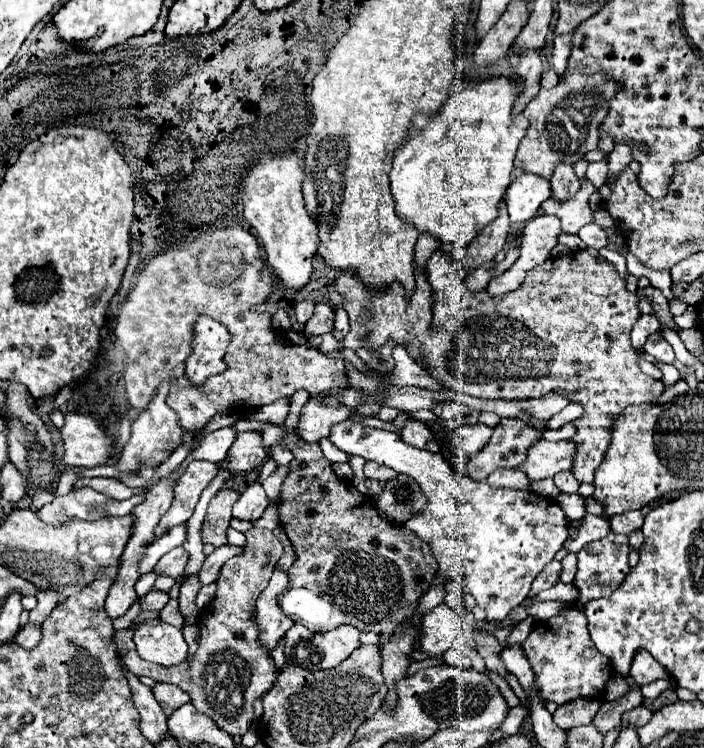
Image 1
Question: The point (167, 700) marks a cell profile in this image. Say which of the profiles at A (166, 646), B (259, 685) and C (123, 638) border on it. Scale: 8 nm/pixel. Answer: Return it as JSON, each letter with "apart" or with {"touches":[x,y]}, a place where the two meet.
{"A":"apart","B":{"touches":[178,687]},"C":"apart"}

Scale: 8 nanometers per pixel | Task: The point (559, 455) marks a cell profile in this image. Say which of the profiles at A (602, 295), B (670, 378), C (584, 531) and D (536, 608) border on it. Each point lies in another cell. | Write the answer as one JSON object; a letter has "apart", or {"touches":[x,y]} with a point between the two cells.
{"A":{"touches":[573,452]},"B":"apart","C":"apart","D":"apart"}

